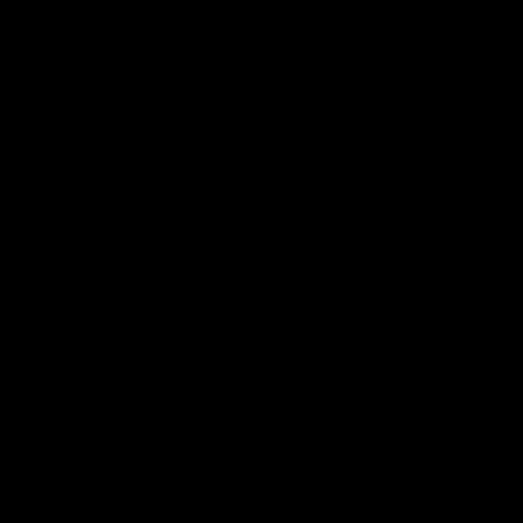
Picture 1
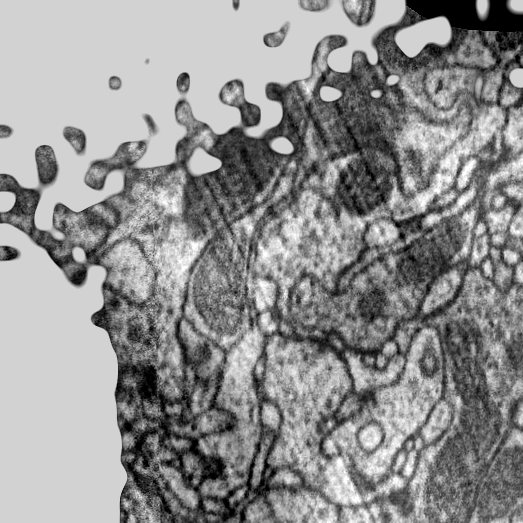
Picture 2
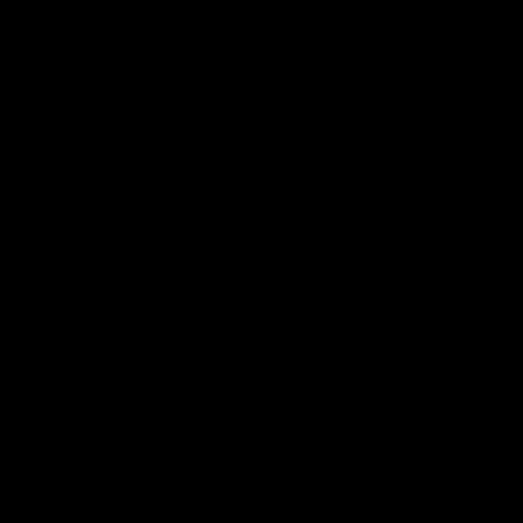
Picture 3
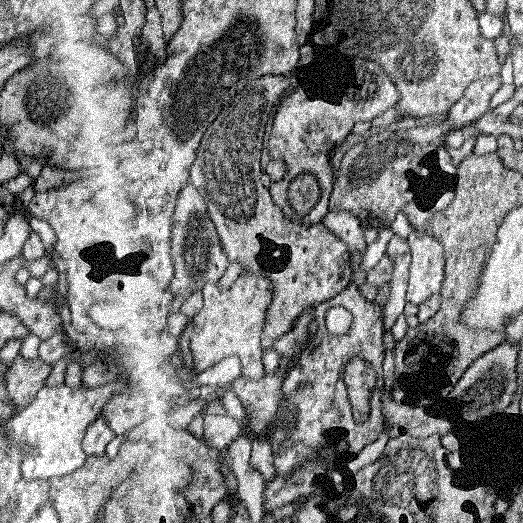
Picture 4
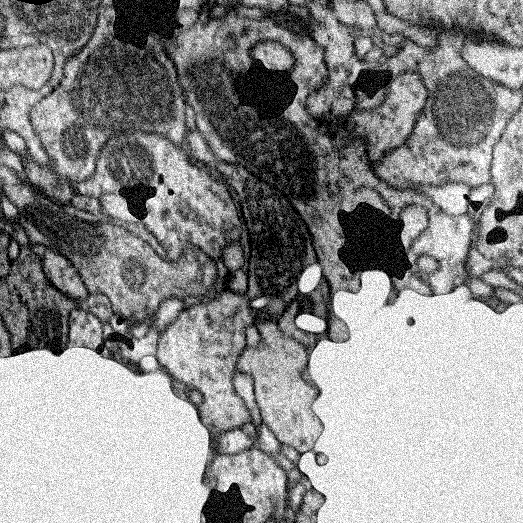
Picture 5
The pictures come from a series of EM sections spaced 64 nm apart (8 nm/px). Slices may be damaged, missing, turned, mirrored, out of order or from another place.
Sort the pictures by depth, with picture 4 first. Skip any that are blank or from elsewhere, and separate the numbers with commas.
4, 5, 2

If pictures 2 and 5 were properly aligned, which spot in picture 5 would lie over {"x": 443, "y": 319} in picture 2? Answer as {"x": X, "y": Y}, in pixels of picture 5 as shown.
{"x": 62, "y": 302}

